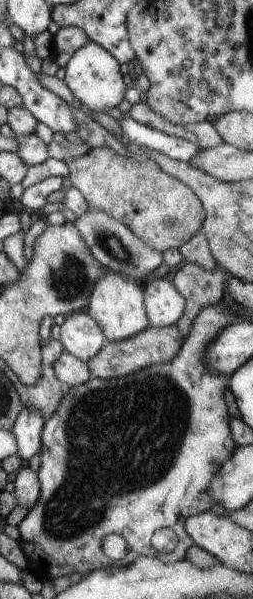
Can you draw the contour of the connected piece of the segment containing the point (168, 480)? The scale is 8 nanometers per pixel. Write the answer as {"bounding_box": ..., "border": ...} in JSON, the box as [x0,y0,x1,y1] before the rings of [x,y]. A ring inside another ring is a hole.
{"bounding_box":[16,298,237,580],"border":[[[222,298],[218,303],[213,303],[200,310],[194,321],[190,324],[190,333],[180,346],[178,353],[166,363],[150,364],[130,375],[122,376],[118,379],[100,379],[92,377],[86,380],[86,383],[74,385],[70,387],[68,392],[60,398],[56,409],[46,417],[41,433],[40,464],[37,470],[39,481],[39,495],[36,503],[29,509],[26,516],[16,525],[18,530],[18,539],[22,543],[22,547],[32,547],[32,549],[52,549],[52,551],[60,551],[60,553],[50,553],[50,559],[54,555],[54,565],[56,569],[46,571],[44,575],[54,580],[68,573],[80,573],[84,575],[94,569],[102,569],[104,567],[122,567],[134,561],[136,557],[142,555],[146,557],[154,557],[162,561],[162,563],[174,563],[185,557],[185,551],[193,544],[188,537],[184,527],[186,517],[205,512],[213,506],[210,497],[208,497],[208,483],[212,479],[212,475],[220,469],[220,465],[226,461],[236,445],[232,439],[228,419],[230,419],[225,401],[224,389],[227,389],[226,378],[220,373],[212,373],[206,365],[206,361],[202,361],[206,347],[212,343],[212,339],[233,321],[237,321],[234,313],[230,311],[230,305]],[[110,533],[116,533],[124,539],[127,545],[127,552],[121,559],[108,559],[102,549],[100,549],[101,540]]]}

